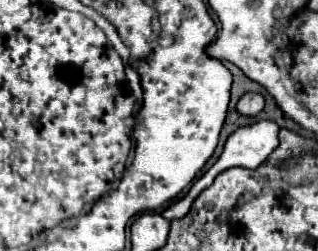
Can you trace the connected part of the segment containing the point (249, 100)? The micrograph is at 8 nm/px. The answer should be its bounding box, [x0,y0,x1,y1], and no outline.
[238,93,264,115]

